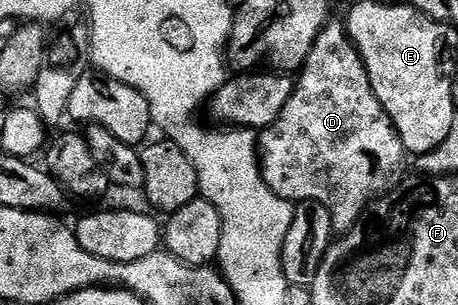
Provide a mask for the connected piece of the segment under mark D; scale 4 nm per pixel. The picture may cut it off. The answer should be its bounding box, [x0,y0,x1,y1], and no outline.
[260,21,407,235]

